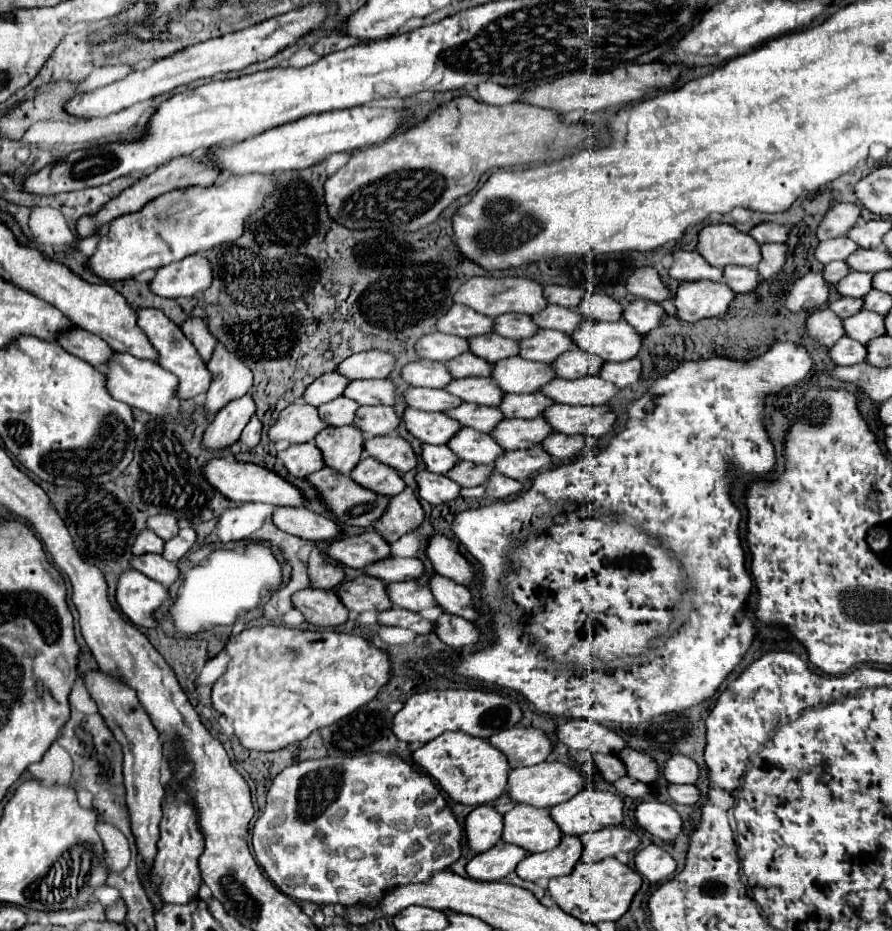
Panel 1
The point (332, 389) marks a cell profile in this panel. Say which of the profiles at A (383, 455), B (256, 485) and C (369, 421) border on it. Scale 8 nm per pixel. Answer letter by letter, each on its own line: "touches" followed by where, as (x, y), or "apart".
A: apart
B: apart
C: apart

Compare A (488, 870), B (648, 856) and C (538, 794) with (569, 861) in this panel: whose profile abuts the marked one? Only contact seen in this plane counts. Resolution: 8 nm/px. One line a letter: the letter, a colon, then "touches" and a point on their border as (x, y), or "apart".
A: touches (519, 862)
B: apart
C: apart

